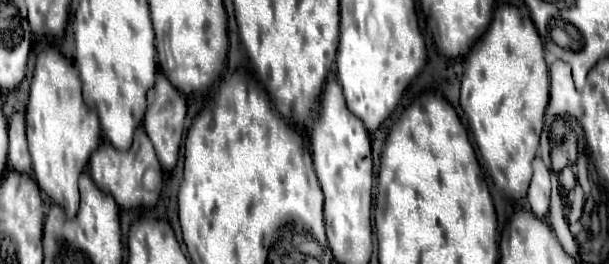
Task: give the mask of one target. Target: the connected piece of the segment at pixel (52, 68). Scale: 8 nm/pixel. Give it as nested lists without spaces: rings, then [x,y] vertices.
[[[47,47],[43,53],[39,53],[35,63],[29,105],[27,105],[27,139],[29,139],[29,153],[33,159],[33,179],[37,181],[39,191],[45,193],[55,205],[63,207],[65,215],[73,219],[79,211],[77,181],[79,175],[85,171],[91,153],[101,143],[101,131],[99,131],[99,119],[95,119],[95,111],[87,111],[87,105],[83,103],[83,95],[79,91],[79,73],[75,71],[73,63],[67,61],[53,47]]]

